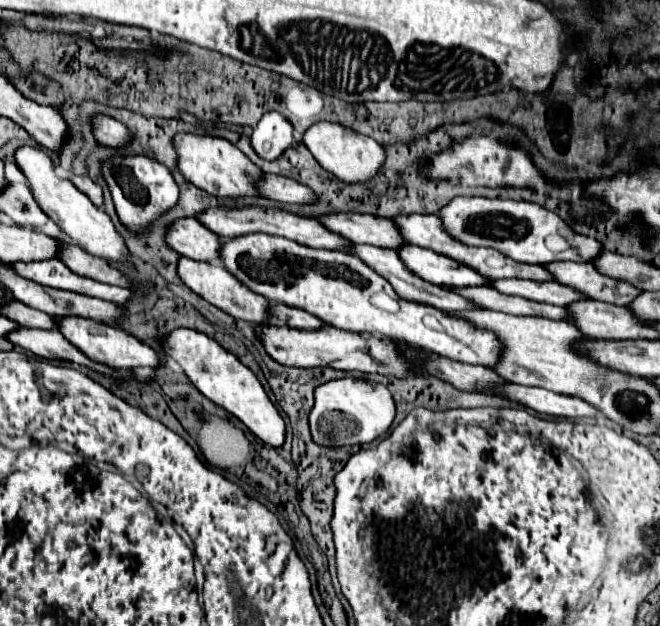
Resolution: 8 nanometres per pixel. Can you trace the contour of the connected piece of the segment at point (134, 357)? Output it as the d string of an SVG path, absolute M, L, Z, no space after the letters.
M58 319L58 323L62 323L60 333L74 347L78 347L82 353L86 353L92 361L104 363L114 369L128 369L128 371L134 371L138 367L156 369L160 365L160 357L152 347L148 347L146 343L138 341L136 337L132 337L120 329L114 329L114 327L98 323L98 321L88 321L88 319Z

